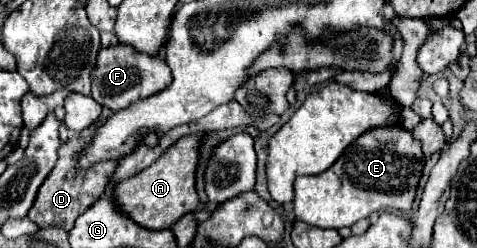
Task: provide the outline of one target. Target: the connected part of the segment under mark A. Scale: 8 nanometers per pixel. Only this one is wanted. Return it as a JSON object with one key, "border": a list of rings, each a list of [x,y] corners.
{"border":[[[205,133],[181,137],[169,149],[165,149],[163,155],[151,167],[147,167],[145,171],[137,173],[131,179],[121,181],[113,193],[119,207],[129,217],[133,217],[133,221],[149,229],[169,229],[183,215],[193,213],[199,207],[199,195],[195,189],[195,173],[197,173],[199,149],[201,149],[203,137]]]}

